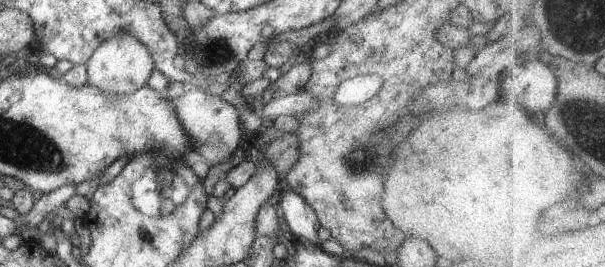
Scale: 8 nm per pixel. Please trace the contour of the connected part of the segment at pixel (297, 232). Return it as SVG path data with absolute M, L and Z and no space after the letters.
M289 189L282 194L283 197L278 209L283 221L285 221L285 225L289 227L289 231L294 234L296 238L301 239L308 245L319 245L317 232L319 231L320 225L313 208L296 191Z

